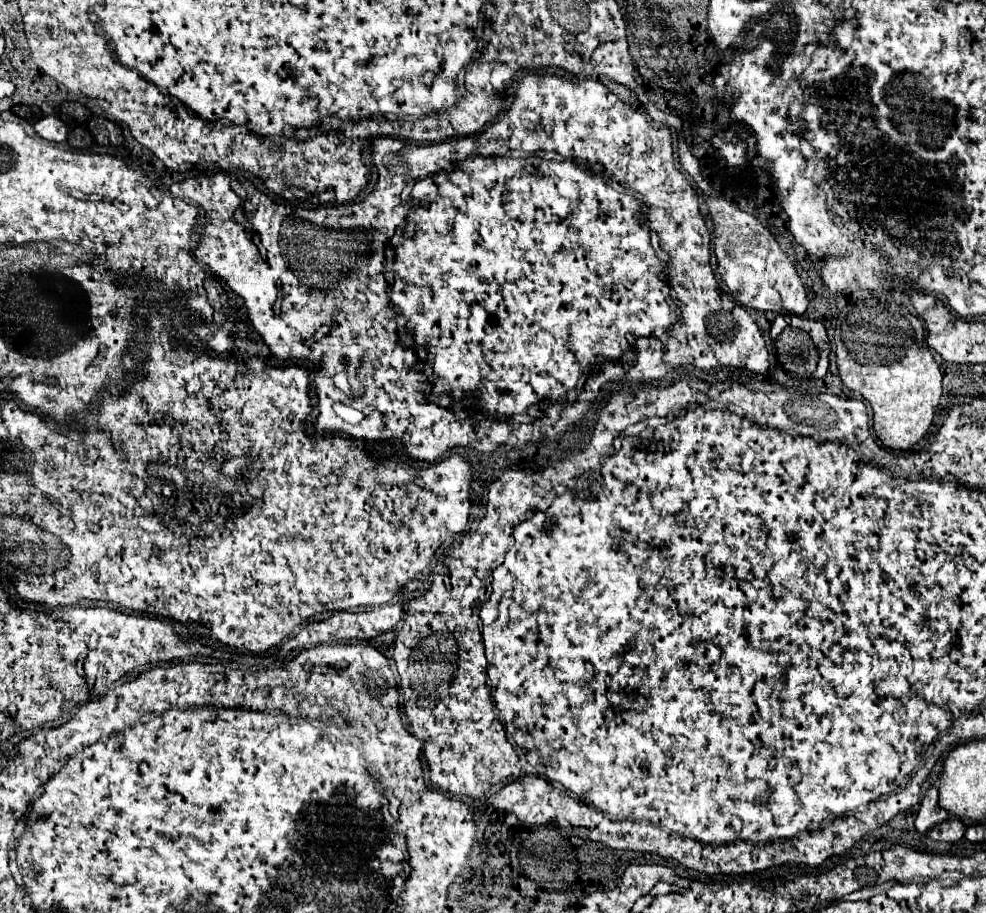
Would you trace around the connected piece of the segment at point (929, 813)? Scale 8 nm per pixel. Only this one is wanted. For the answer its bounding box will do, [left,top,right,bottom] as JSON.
[915,786,949,834]

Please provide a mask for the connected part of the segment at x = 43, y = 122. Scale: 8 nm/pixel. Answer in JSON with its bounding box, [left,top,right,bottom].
[35,114,67,144]

